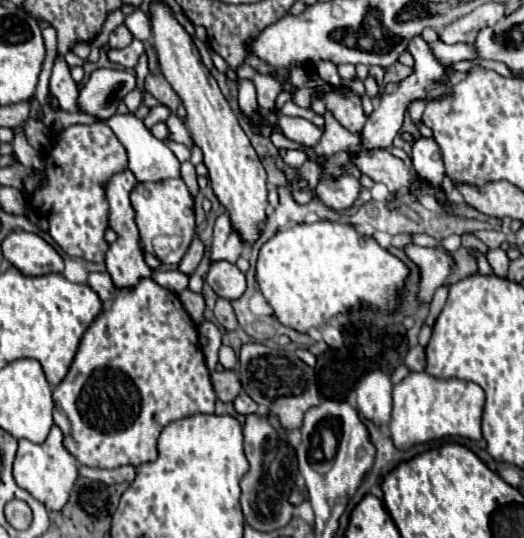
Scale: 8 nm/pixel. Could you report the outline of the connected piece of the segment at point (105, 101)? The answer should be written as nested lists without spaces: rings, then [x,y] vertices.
[[[96,69],[80,89],[78,111],[106,121],[134,87],[136,77],[124,69]]]

